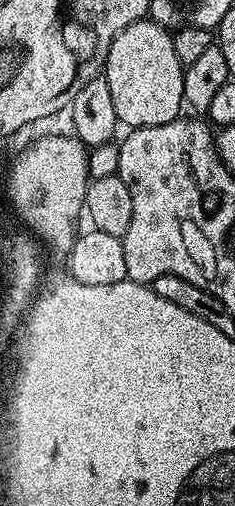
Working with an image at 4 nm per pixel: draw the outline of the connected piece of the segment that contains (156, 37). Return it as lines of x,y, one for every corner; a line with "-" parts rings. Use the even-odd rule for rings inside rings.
151,19
131,23
111,43
103,76
111,93
115,115
122,126
142,129
171,123
182,116
185,71
175,55
173,33

